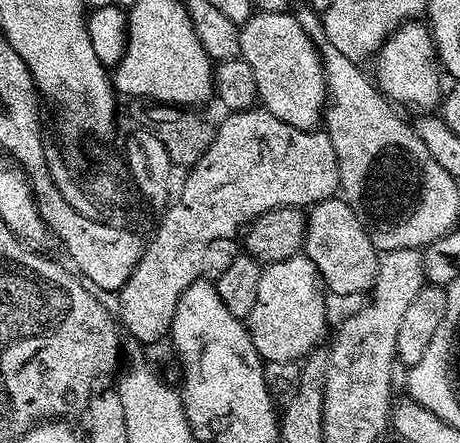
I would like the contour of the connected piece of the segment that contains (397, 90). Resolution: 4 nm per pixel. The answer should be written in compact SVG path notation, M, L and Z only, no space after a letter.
M410 21L403 26L398 27L375 52L375 60L377 59L377 75L375 74L375 82L381 94L394 105L402 103L405 107L414 107L417 113L432 112L433 106L440 104L443 99L443 87L441 91L441 75L442 68L439 66L439 56L437 54L437 46L433 44L432 30L424 22Z

